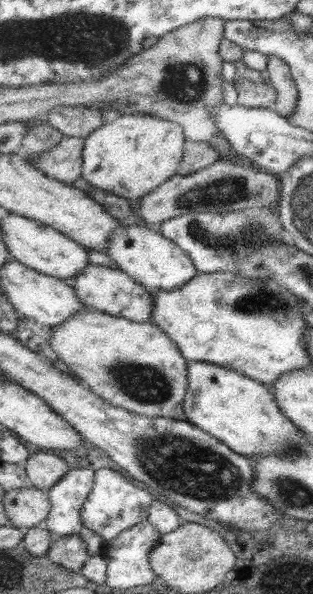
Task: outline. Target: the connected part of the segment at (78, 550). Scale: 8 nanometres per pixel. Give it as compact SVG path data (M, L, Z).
M81 535L56 537L47 556L51 562L60 565L67 572L79 572L86 567L90 558L87 554L87 542Z

